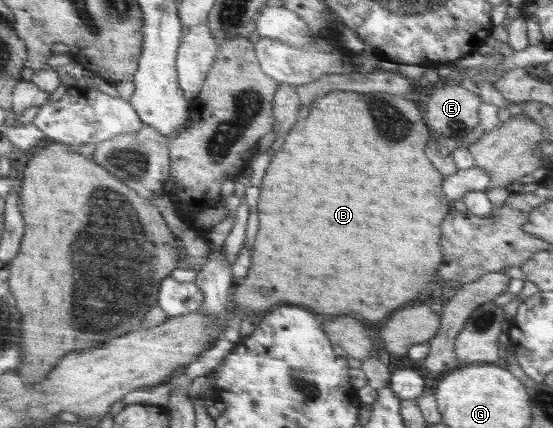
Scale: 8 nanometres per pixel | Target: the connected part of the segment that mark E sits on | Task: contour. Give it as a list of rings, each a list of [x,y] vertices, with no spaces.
[[[448,82],[434,86],[422,120],[433,134],[465,141],[479,126],[477,110],[482,105],[479,94],[463,88],[460,83]]]

